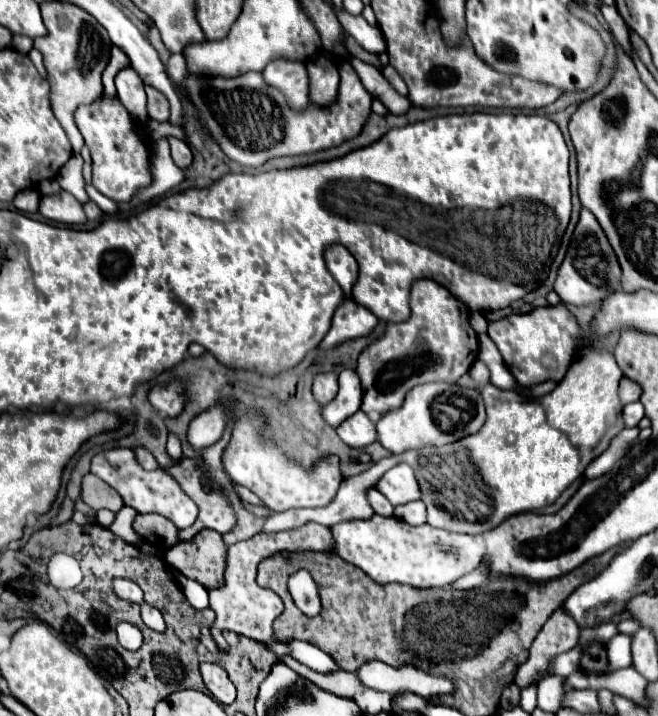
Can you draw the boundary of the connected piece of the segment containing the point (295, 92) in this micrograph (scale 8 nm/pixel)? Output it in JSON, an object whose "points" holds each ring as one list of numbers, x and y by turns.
{"points":[[275,59,263,69,263,77,269,85,279,87,289,99,291,107,295,107,297,111,307,105,309,79,307,79,307,69,303,61]]}

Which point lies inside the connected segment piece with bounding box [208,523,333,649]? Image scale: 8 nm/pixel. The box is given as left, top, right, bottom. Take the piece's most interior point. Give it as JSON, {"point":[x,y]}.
{"point":[241,606]}

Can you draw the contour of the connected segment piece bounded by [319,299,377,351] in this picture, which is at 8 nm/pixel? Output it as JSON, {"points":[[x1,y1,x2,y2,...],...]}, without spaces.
{"points":[[345,299,343,305,339,305,339,311,335,311,331,329,327,337,323,337,323,341,319,343,319,349,329,351,345,341,367,337,375,327,377,327,377,317,371,311]]}

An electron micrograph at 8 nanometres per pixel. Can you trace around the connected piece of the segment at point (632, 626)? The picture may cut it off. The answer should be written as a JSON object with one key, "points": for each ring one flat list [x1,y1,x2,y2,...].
{"points":[[625,615,619,621,619,633,635,633,639,627,641,627,641,623,635,617,631,617,631,615]]}

